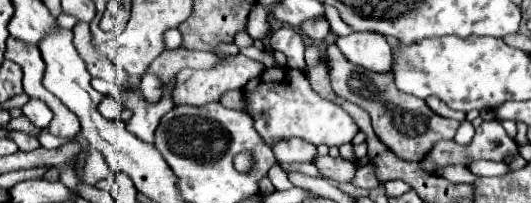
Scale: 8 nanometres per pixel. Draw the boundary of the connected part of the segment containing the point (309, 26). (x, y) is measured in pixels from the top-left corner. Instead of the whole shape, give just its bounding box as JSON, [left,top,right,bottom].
[300,19,330,41]

